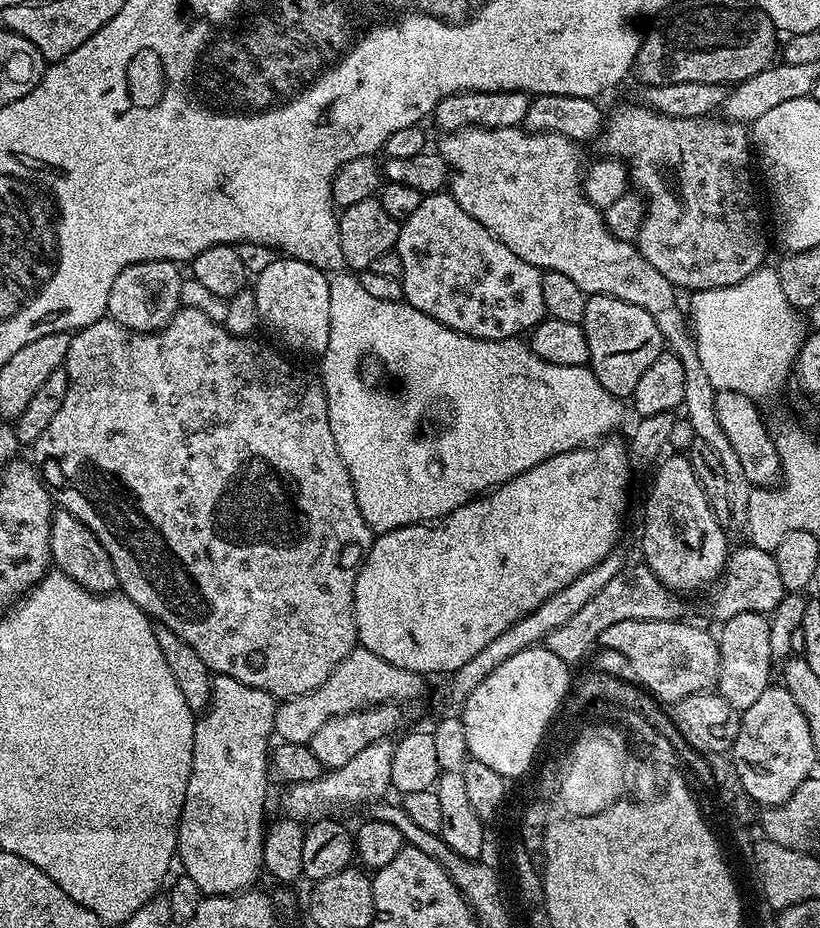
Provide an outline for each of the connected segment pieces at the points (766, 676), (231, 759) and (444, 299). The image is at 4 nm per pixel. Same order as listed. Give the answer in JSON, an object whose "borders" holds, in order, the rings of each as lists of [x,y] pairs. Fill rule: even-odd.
{"borders":[[[[739,612],[719,625],[720,674],[718,691],[730,706],[742,713],[752,706],[773,679],[774,661],[770,650],[770,620],[763,612]]],[[[219,674],[211,677],[212,699],[210,701],[210,713],[201,715],[198,720],[198,735],[194,738],[194,754],[192,755],[192,773],[190,782],[186,782],[186,802],[182,806],[180,815],[180,829],[176,835],[176,846],[178,849],[178,864],[182,867],[183,875],[194,878],[195,884],[200,887],[204,896],[231,896],[237,892],[251,889],[252,884],[259,876],[262,876],[264,867],[264,834],[266,831],[266,819],[264,820],[264,807],[268,804],[268,772],[270,776],[270,744],[268,748],[268,735],[271,737],[276,731],[276,705],[275,696],[271,696],[266,690],[246,686],[246,682],[238,682],[238,678],[221,676]],[[212,724],[220,732],[212,732]]],[[[447,191],[434,192],[425,195],[421,199],[418,210],[414,210],[414,214],[410,214],[410,218],[406,218],[400,224],[400,233],[396,239],[394,250],[398,254],[398,258],[402,258],[403,299],[411,308],[422,310],[422,314],[429,315],[430,318],[445,324],[450,330],[458,331],[464,336],[473,336],[476,340],[510,339],[519,337],[521,334],[531,333],[532,329],[541,320],[545,319],[546,313],[542,302],[541,269],[530,266],[530,262],[522,262],[522,258],[518,258],[518,254],[514,254],[514,250],[502,246],[502,242],[498,242],[498,238],[494,238],[494,234],[490,234],[490,230],[486,230],[486,226],[482,226],[482,222],[477,222],[474,218],[470,218],[470,214],[466,214],[466,210],[462,210],[462,206],[458,206],[458,202]]]]}

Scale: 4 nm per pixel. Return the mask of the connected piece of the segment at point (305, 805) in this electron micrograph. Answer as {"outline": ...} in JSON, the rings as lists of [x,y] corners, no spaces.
{"outline":[[[391,739],[379,740],[366,750],[354,754],[346,766],[325,771],[316,780],[291,785],[284,796],[284,808],[289,817],[301,822],[323,820],[336,814],[339,808],[356,808],[359,804],[371,806],[385,799],[384,791],[392,788],[390,762],[394,744]]]}

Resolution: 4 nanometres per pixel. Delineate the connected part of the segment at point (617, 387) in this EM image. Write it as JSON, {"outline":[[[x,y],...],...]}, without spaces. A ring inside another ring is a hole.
{"outline":[[[589,295],[582,327],[592,373],[610,394],[621,398],[631,397],[638,378],[666,352],[664,335],[655,318],[646,314],[642,306],[634,306],[622,298]]]}

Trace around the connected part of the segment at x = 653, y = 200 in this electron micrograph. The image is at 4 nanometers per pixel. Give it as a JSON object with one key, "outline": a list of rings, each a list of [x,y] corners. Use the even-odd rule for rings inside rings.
{"outline":[[[637,102],[607,113],[598,144],[604,147],[605,157],[627,164],[631,183],[646,205],[644,221],[634,243],[642,258],[676,289],[688,288],[687,291],[693,293],[734,286],[765,267],[764,255],[768,252],[768,240],[764,237],[766,212],[760,209],[756,188],[752,185],[754,152],[745,125],[723,118],[670,118]]]}

